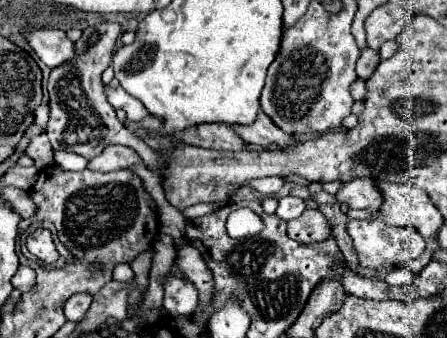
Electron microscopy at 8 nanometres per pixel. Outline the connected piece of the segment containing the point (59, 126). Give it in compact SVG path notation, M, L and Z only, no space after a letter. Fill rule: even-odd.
M102 22L102 24L86 28L82 32L82 38L76 42L80 56L72 62L66 62L66 64L52 70L50 80L48 80L50 120L48 120L46 134L48 134L54 150L74 152L74 154L80 154L88 160L98 156L108 144L130 146L144 161L146 168L160 176L160 168L164 166L160 152L150 148L134 132L130 132L116 118L112 104L104 98L104 84L102 84L100 76L112 60L114 46L116 46L116 40L120 34L122 34L122 26L118 22ZM152 150L154 150L154 154L152 154Z

